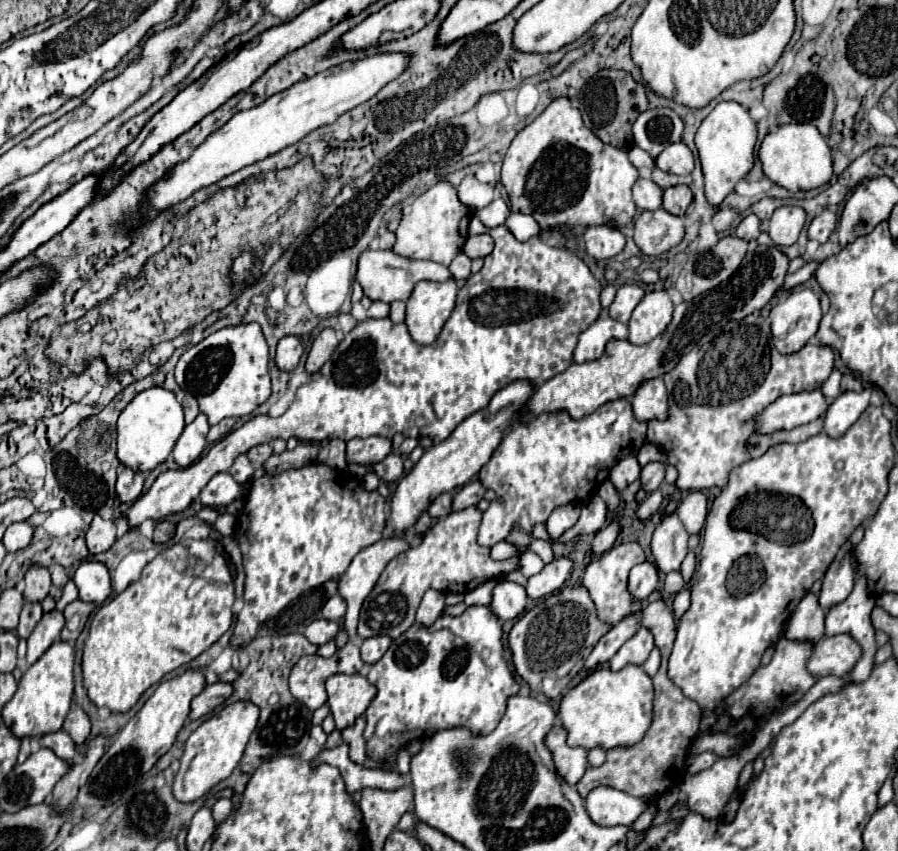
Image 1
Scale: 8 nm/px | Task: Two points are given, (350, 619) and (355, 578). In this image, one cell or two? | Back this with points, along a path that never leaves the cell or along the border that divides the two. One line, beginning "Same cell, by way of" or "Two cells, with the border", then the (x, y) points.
Same cell, by way of (356, 599)

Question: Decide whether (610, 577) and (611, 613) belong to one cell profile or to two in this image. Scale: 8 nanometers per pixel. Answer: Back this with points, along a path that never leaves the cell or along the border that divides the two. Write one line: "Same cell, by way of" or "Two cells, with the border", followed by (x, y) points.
Same cell, by way of (600, 595)

